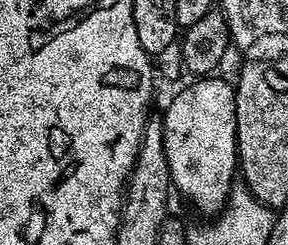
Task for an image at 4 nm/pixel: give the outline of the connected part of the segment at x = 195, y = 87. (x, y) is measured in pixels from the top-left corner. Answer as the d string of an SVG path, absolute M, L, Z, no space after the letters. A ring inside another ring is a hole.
M211 74L195 79L194 84L182 88L170 100L166 114L161 117L163 124L164 154L167 155L171 185L175 193L190 199L194 208L199 208L206 218L222 211L230 197L232 181L238 168L238 139L236 138L236 88L233 83L221 80L221 75Z

